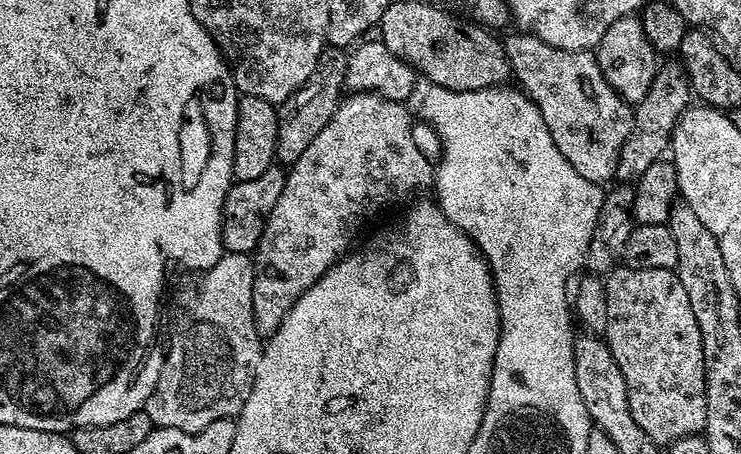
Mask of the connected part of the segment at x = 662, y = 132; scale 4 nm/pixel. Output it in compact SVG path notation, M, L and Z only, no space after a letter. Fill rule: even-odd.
M679 62L673 64L661 63L654 74L654 82L642 98L634 106L632 114L632 129L621 148L621 154L617 162L615 179L620 182L635 181L643 172L650 170L654 162L661 159L669 151L672 143L672 132L676 129L676 123L690 107L690 101L694 93L688 87L688 75L684 72L684 65Z

